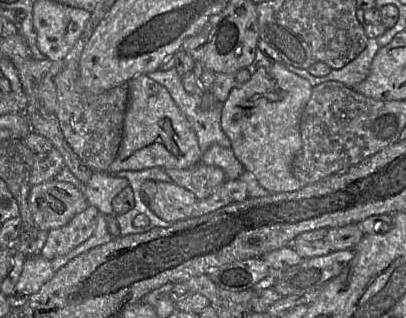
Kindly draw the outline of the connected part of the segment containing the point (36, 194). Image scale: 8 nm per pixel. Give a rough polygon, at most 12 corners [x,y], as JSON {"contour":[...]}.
{"contour":[[56,179],[32,186],[28,206],[47,232],[88,205],[80,189]]}

